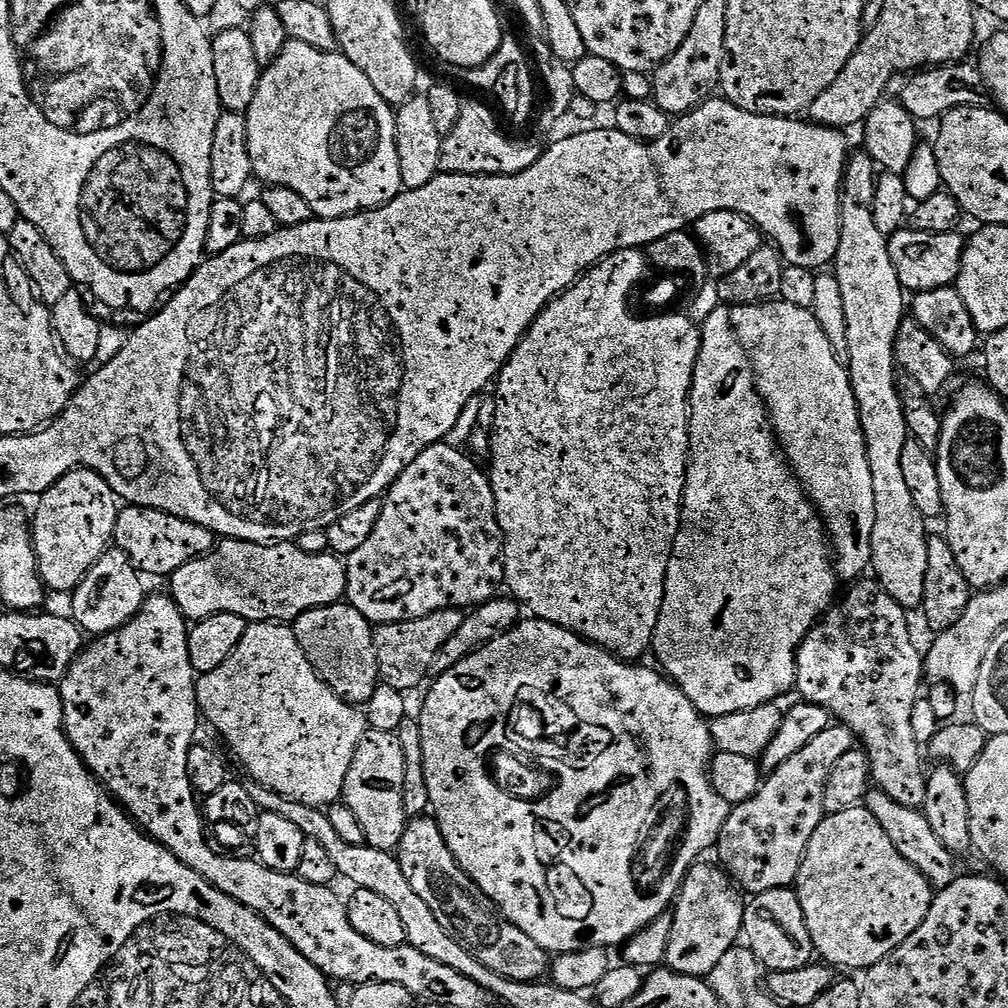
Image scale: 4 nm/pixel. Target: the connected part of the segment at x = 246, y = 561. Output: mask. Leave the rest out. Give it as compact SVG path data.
M224 538L206 556L186 562L170 577L172 601L180 607L185 621L205 620L214 614L238 614L249 622L294 622L315 608L337 603L348 590L348 569L335 554L306 554L292 542L251 544L249 540Z

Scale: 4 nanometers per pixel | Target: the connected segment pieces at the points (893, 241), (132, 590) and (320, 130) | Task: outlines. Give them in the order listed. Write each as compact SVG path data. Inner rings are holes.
M905 226L891 233L887 237L888 250L901 286L909 293L915 294L955 285L966 243L965 237L963 235L960 237L958 233L956 230L923 232L915 226Z
M115 546L109 547L108 551L90 566L79 586L70 593L71 619L75 620L81 632L93 637L105 636L107 632L117 632L144 607L146 591L144 592L143 582L145 583L141 573L136 571L126 553Z
M289 40L279 58L261 71L260 81L254 94L254 102L250 102L246 113L246 134L250 146L253 177L257 181L261 180L261 185L286 186L290 190L302 194L302 198L306 198L306 202L310 202L310 210L317 217L338 220L341 216L351 216L365 210L375 210L399 196L404 188L402 174L398 170L396 113L393 105L384 101L382 94L378 94L378 90L374 90L374 86L370 86L370 78L366 78L366 74L362 74L362 70L358 70L358 66L354 66L354 62L350 62L339 51L323 52L322 50L314 50L314 46L306 46L306 42Z

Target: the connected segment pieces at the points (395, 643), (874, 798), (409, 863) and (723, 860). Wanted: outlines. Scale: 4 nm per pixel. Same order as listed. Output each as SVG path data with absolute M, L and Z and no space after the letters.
M447 608L434 614L426 614L422 618L379 625L372 637L380 680L386 686L394 686L394 690L411 693L411 688L416 688L424 679L429 679L434 658L438 658L438 650L442 650L442 646L446 646L447 640L454 635L454 630L462 626L464 617L465 613L461 609Z
M879 790L867 793L866 807L870 814L874 814L874 818L878 818L878 826L882 826L882 830L886 830L886 838L890 838L890 842L894 842L894 850L898 850L898 854L902 854L902 858L906 858L906 862L914 865L925 876L933 889L945 888L950 886L950 882L956 880L958 869L956 869L955 862L952 861L955 860L954 854L950 850L946 850L946 846L942 846L942 842L938 842L934 829L931 828L930 822L926 822L921 809L902 806L902 802L894 802L894 798L890 798Z
M431 815L414 816L409 819L400 838L400 847L396 849L394 855L400 861L402 874L406 874L406 882L410 882L414 894L418 894L418 898L422 898L422 902L426 902L426 906L430 906L430 910L434 913L436 921L441 924L442 930L446 930L446 934L450 934L450 938L454 938L454 942L458 942L458 946L462 946L462 950L466 950L466 954L478 958L478 962L482 962L482 966L486 966L486 970L494 970L494 974L501 975L504 979L516 980L519 983L539 981L543 977L540 975L543 972L545 975L549 971L549 953L540 948L538 942L534 942L534 938L530 938L522 930L518 930L502 919L492 899L462 870L462 866L454 858L454 854L446 842L439 824Z
M833 723L818 738L810 738L794 758L782 762L773 772L767 773L766 779L761 783L760 791L754 798L735 805L729 811L726 822L718 829L718 839L714 844L715 859L719 867L728 874L737 885L748 891L748 894L765 892L766 890L778 890L779 888L792 888L796 883L796 875L800 873L800 867L804 861L806 850L810 846L810 838L814 830L825 818L824 810L824 786L828 780L829 771L835 768L836 763L846 753L853 751L854 737L849 728L843 724Z

